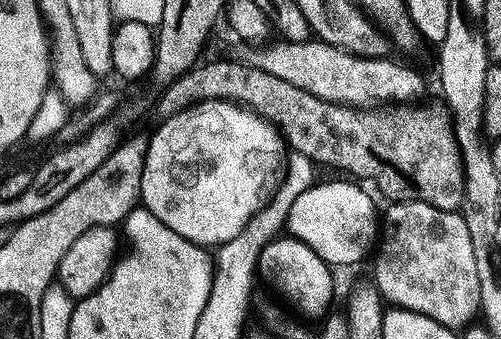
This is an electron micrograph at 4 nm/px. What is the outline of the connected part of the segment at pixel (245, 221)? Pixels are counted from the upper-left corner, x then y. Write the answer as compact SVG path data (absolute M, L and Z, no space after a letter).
M223 99L195 103L189 110L182 111L172 119L164 119L158 125L160 126L159 132L150 136L151 144L145 161L145 175L141 181L142 206L149 213L153 213L153 217L157 217L165 225L169 225L169 229L173 229L173 233L185 237L190 243L196 243L198 247L218 249L223 244L233 241L233 237L241 234L245 229L245 225L249 225L249 221L253 221L255 214L267 206L271 196L275 194L281 182L281 176L285 171L285 156L289 151L283 132L274 123L261 118L254 111L241 107L237 103L226 103Z

